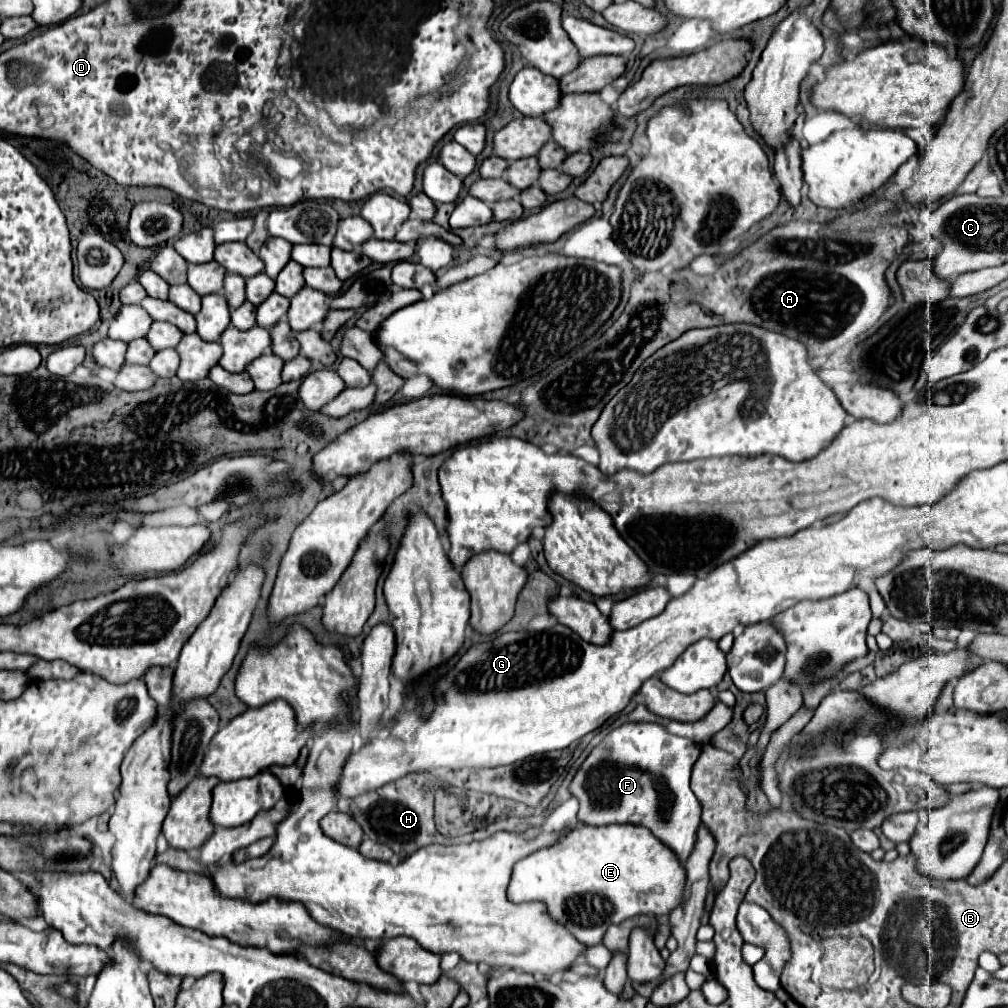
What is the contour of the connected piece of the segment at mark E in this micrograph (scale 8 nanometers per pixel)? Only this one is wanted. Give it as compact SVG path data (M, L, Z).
M577 825L569 829L555 845L543 847L515 863L511 883L507 887L507 897L513 903L545 903L551 919L567 927L567 931L571 931L579 943L597 945L601 943L607 927L613 923L621 923L635 915L661 915L675 909L683 895L683 883L685 873L679 859L669 851L669 847L655 839L649 829L641 825Z

